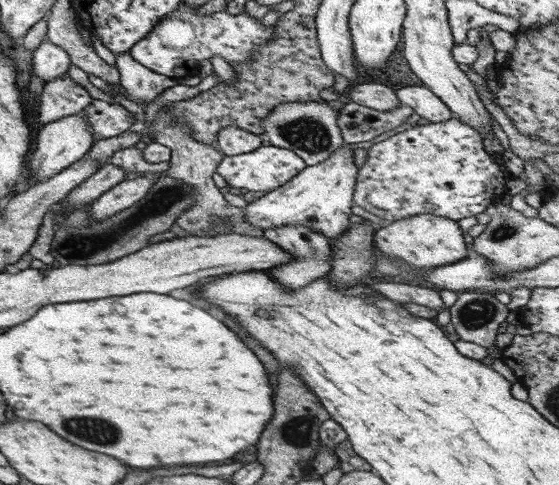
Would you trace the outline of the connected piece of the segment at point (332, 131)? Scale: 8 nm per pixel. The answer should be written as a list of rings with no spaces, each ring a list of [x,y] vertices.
[[[308,101],[308,102],[283,102],[274,105],[271,113],[261,121],[261,128],[264,131],[263,137],[267,137],[267,143],[288,149],[298,155],[307,166],[315,165],[326,160],[339,146],[343,145],[341,132],[335,120],[337,111],[331,109],[330,103]]]

